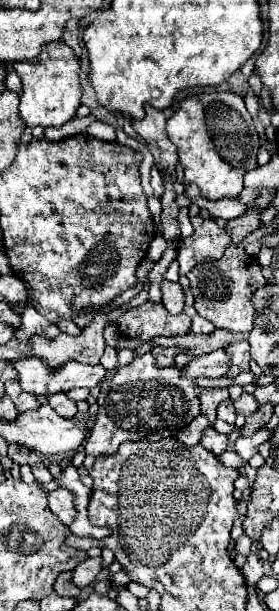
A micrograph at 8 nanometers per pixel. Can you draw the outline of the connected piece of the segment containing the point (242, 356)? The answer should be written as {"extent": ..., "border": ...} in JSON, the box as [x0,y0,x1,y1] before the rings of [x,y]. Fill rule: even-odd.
{"extent":[223,339,251,379],"border":[[[243,339],[243,341],[235,341],[235,343],[229,343],[223,351],[225,351],[225,353],[229,355],[229,359],[231,359],[231,365],[229,365],[229,371],[227,371],[225,377],[233,379],[233,377],[237,377],[239,373],[249,371],[249,361],[251,361],[251,357],[249,357],[249,343],[247,343],[245,339]]]}

